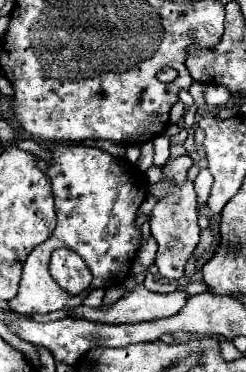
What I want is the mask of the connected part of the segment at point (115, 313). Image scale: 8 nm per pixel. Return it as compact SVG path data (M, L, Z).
M129 276L125 282L133 282L133 290L125 290L125 294L109 308L89 308L89 306L77 306L71 308L71 318L83 318L83 320L91 320L91 322L101 322L101 324L125 324L125 322L147 322L147 320L159 320L159 318L167 318L177 314L185 302L187 302L187 294L181 290L169 292L169 294L153 294L149 292L143 284L137 284L133 276Z

